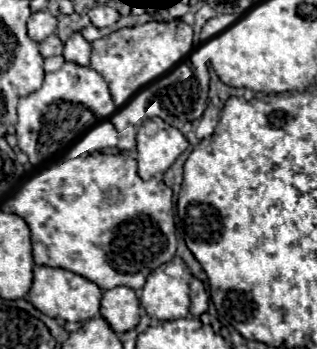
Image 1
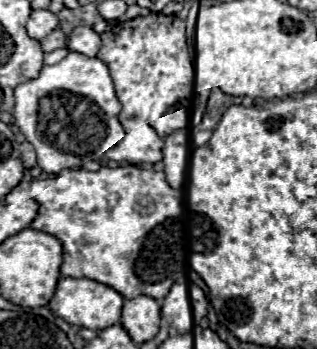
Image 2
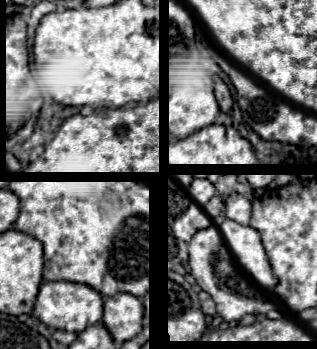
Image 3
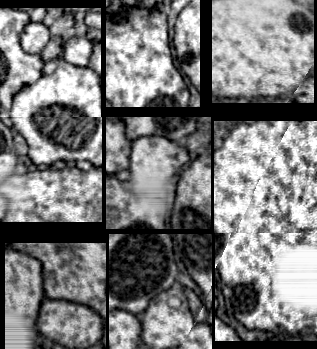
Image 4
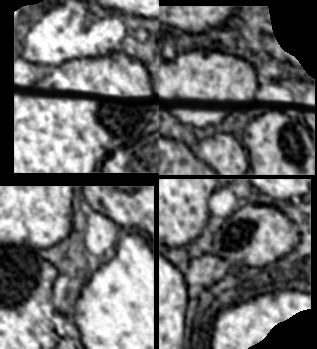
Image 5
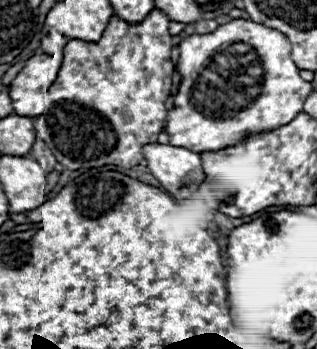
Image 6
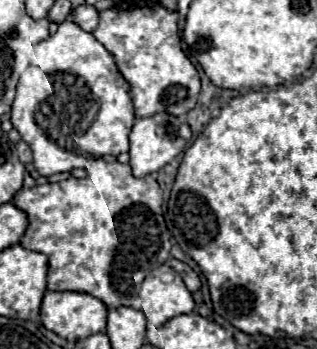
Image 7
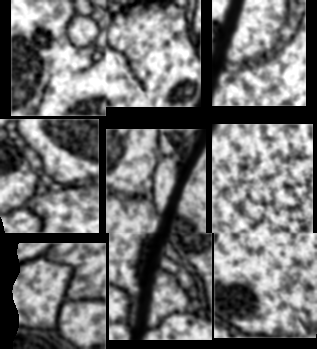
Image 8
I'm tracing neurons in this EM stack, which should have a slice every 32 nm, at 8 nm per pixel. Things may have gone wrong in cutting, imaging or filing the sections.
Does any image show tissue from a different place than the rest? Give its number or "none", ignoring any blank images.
5

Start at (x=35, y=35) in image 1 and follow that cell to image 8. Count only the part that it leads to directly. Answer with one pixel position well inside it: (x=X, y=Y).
(x=84, y=32)

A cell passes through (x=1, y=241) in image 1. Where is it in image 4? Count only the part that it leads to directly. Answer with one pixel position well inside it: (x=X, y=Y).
(x=11, y=286)

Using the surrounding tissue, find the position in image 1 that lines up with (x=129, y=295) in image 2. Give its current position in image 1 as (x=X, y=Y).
(x=107, y=284)

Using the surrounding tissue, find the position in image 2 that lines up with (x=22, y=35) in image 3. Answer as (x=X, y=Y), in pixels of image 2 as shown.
(x=181, y=35)

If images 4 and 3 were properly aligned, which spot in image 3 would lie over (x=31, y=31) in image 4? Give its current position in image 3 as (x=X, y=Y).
(x=196, y=185)

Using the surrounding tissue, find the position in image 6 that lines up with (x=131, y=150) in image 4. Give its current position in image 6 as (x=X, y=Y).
(x=187, y=151)

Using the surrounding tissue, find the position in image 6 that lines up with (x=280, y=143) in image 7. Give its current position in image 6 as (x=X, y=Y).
(x=171, y=288)

